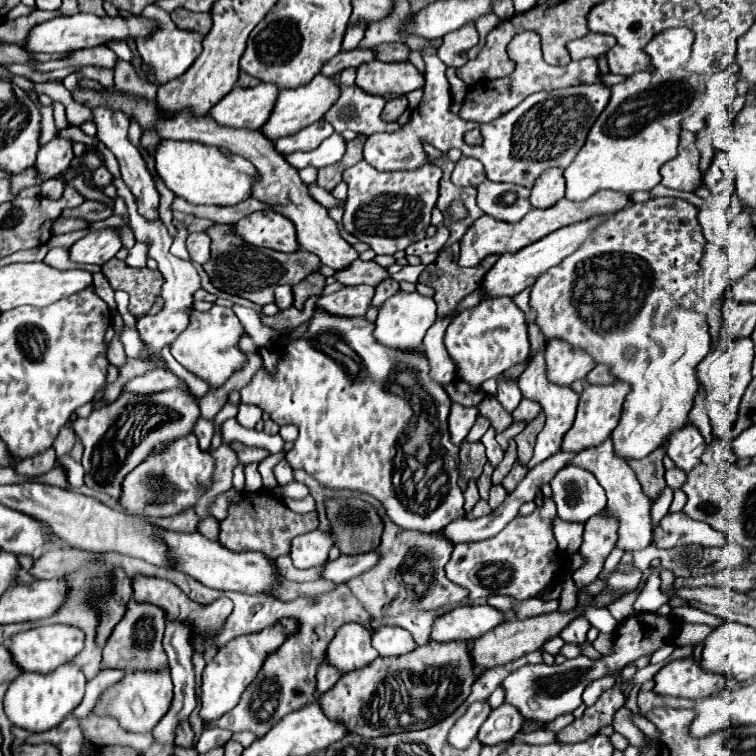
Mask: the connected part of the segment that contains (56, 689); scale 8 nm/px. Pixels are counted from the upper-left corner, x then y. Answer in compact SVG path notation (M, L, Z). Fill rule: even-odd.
M67 663L49 675L21 673L15 681L9 683L5 693L5 713L15 727L21 727L29 733L49 731L57 727L67 715L71 715L71 711L81 703L85 681L85 675L73 663Z

